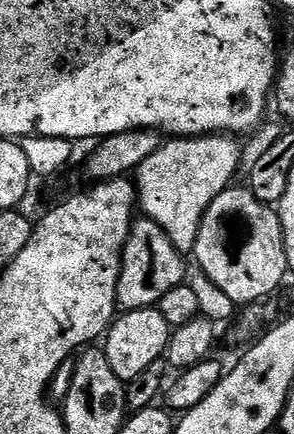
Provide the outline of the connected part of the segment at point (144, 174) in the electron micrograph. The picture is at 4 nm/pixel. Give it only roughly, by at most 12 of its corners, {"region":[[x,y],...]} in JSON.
{"region":[[228,135],[165,140],[134,170],[135,204],[181,251],[233,182]]}

